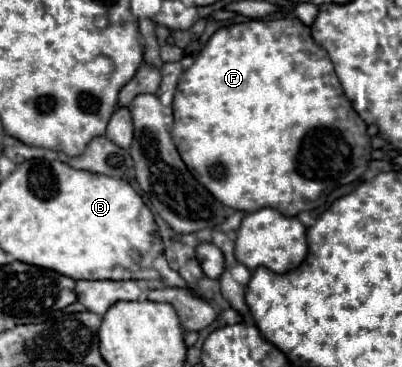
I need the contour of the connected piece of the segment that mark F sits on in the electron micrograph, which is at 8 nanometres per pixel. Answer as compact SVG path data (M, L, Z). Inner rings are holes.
M283 16L283 18L273 18L273 20L249 20L243 24L231 24L219 28L209 42L203 46L199 52L195 64L183 72L177 92L173 98L173 112L175 112L175 124L173 124L173 142L187 164L189 172L201 182L221 204L243 210L243 212L255 212L265 206L273 206L275 210L281 210L285 216L297 216L301 210L315 210L317 200L321 192L327 188L329 192L335 190L337 186L351 184L363 176L371 162L371 136L367 134L367 124L357 118L357 112L353 110L351 102L345 98L345 92L341 88L341 82L333 70L333 62L329 60L329 54L313 42L311 28L305 26L301 20Z

